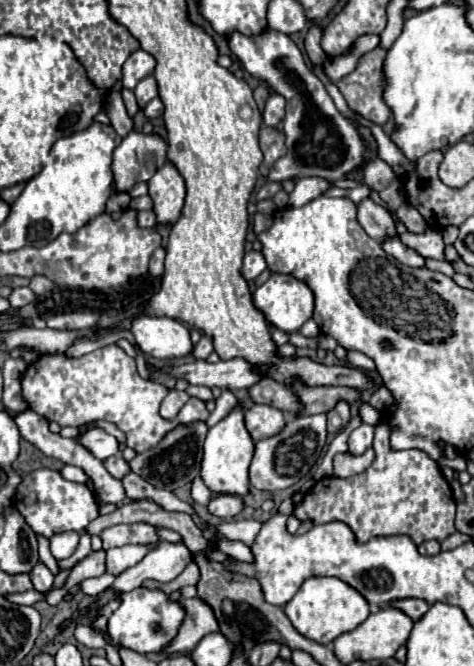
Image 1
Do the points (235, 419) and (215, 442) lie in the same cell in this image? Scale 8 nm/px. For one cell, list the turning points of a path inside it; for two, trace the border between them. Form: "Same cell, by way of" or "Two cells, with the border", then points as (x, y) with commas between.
Same cell, by way of (219, 442)

